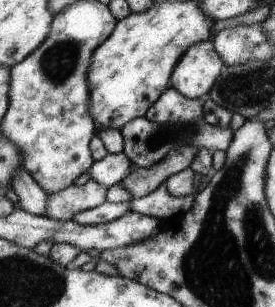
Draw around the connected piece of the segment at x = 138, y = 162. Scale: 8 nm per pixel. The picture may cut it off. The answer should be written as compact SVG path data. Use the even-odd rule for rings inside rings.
M141 116L130 121L120 129L124 137L124 152L137 168L150 168L164 158L170 151L179 150L185 146L197 149L205 148L211 153L217 150L226 151L234 136L231 128L220 128L207 123L204 117L189 124L177 122L176 124L158 124L150 116Z

